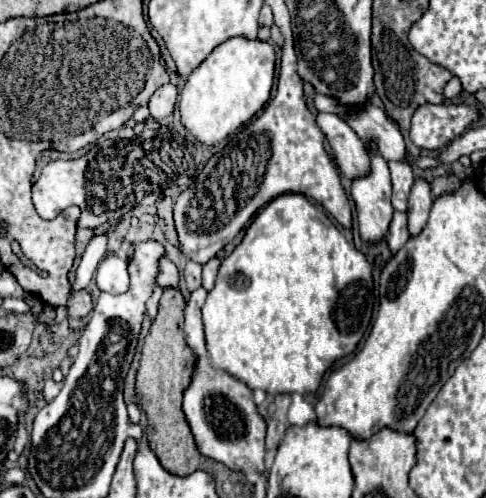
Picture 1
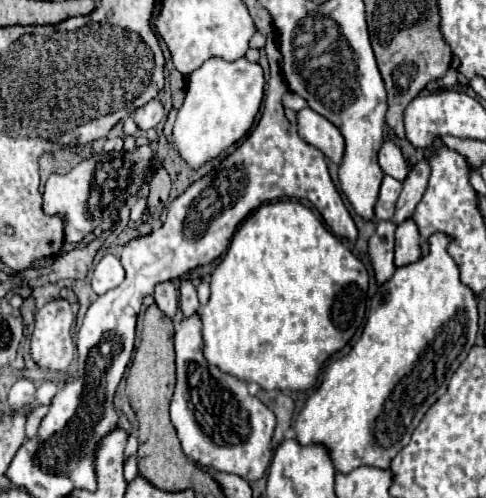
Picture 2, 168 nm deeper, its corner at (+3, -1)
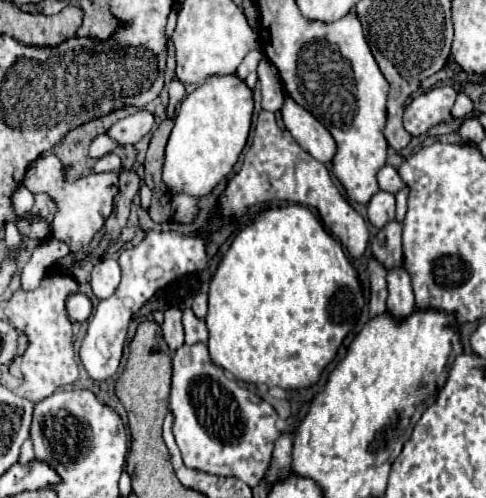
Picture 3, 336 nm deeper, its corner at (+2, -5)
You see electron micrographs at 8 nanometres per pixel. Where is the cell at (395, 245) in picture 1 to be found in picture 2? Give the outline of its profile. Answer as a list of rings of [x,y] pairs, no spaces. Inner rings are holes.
[[[380,221],[376,233],[368,243],[368,253],[372,259],[372,267],[378,283],[388,281],[394,275],[394,221]]]

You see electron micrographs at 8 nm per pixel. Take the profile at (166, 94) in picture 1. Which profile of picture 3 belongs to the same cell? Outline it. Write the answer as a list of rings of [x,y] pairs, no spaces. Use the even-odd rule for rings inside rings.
[[[137,111],[117,123],[113,123],[107,135],[119,145],[135,145],[141,141],[153,127],[153,115],[147,111]]]

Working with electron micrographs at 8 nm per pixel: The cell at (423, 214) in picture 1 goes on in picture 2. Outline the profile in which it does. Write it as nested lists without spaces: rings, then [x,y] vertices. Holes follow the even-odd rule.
[[[408,217],[396,229],[396,255],[394,255],[396,267],[406,265],[406,261],[418,261],[418,257],[422,255],[420,249],[422,249],[422,239],[418,225],[412,217]]]

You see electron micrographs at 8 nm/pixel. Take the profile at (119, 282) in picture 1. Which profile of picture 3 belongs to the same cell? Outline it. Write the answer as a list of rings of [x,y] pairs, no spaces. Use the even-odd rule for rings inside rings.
[[[115,259],[99,261],[91,273],[91,289],[95,297],[107,299],[111,293],[115,293],[119,279],[121,279],[121,269]]]

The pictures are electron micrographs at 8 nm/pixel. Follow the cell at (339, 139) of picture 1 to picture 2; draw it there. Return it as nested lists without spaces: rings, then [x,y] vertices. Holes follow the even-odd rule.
[[[310,107],[298,111],[298,133],[304,141],[318,147],[330,161],[334,161],[336,165],[342,163],[346,147],[344,137],[340,129],[326,117],[318,115]]]

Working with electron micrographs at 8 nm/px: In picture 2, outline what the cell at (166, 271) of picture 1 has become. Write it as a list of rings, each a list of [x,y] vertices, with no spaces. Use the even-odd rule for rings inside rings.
[[[174,281],[158,283],[156,291],[154,291],[154,301],[172,319],[176,309],[178,309],[178,287],[176,287],[176,283]]]

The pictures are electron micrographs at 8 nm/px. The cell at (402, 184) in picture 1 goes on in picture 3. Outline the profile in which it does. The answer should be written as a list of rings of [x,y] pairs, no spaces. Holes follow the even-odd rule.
[[[375,193],[367,205],[367,219],[373,227],[381,229],[395,219],[395,197],[391,193]]]

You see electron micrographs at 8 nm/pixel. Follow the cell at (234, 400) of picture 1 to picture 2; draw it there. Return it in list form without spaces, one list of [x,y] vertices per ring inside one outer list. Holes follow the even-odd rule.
[[[200,315],[184,317],[174,333],[176,347],[176,391],[170,403],[170,417],[178,431],[184,453],[202,467],[224,471],[258,481],[270,465],[270,437],[274,433],[274,413],[248,393],[248,385],[210,365],[202,355]]]

